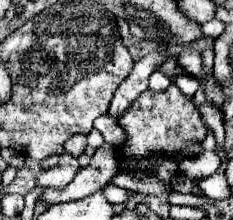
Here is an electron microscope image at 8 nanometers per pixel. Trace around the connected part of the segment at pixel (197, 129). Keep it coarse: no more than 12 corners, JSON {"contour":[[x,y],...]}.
{"contour":[[175,84],[145,90],[119,118],[133,171],[177,158],[207,128]]}

